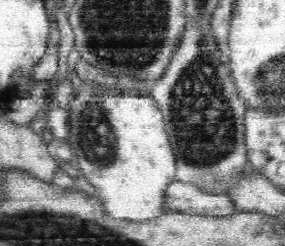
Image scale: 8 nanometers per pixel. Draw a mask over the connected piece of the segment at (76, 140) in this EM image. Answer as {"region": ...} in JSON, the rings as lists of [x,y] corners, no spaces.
{"region":[[[78,83],[77,92],[70,111],[72,118],[68,143],[79,157],[82,175],[96,189],[95,198],[104,206],[104,212],[112,218],[124,218],[132,222],[146,222],[162,216],[166,196],[169,195],[169,184],[176,181],[175,160],[163,115],[158,111],[156,101],[151,95],[132,96],[130,92],[106,92],[104,96],[100,92],[92,92],[84,83]]]}

